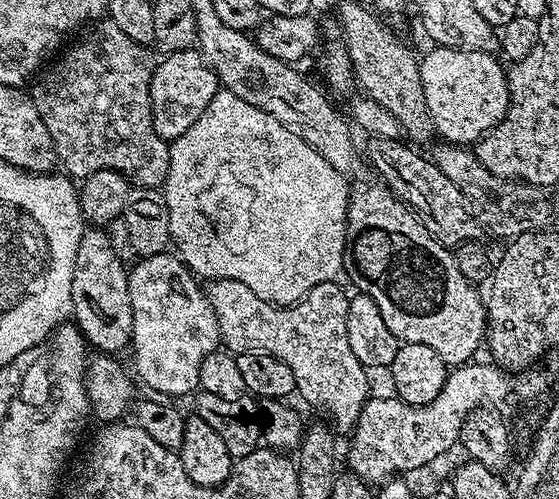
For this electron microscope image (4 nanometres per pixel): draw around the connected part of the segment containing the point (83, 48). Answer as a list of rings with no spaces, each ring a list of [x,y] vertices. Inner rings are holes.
[[[107,18],[93,23],[84,34],[85,36],[30,88],[34,106],[54,142],[59,167],[72,178],[83,178],[98,170],[114,170],[125,176],[129,185],[163,189],[170,170],[170,144],[158,136],[151,117],[148,91],[154,60],[148,57],[149,49],[134,42],[134,38],[127,34],[122,34],[116,23]]]

